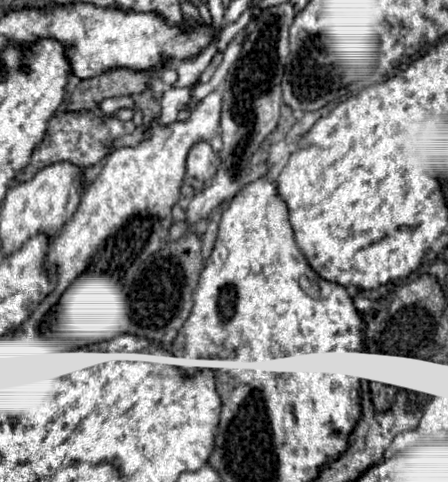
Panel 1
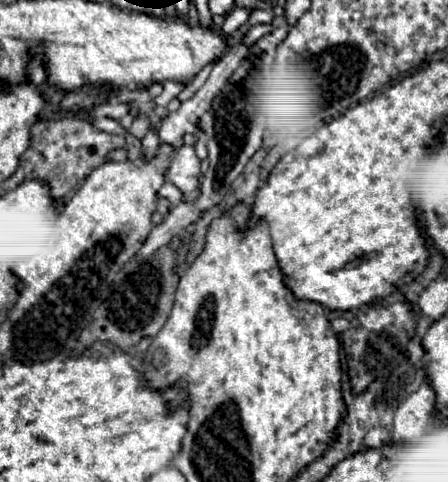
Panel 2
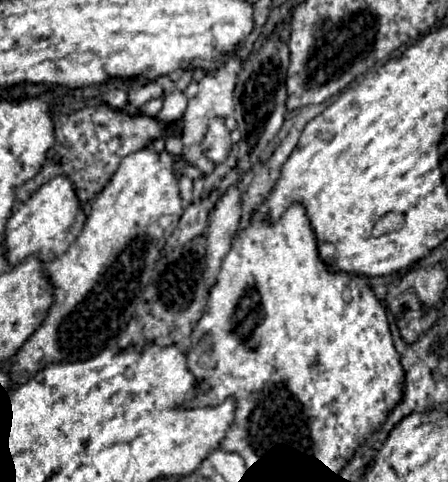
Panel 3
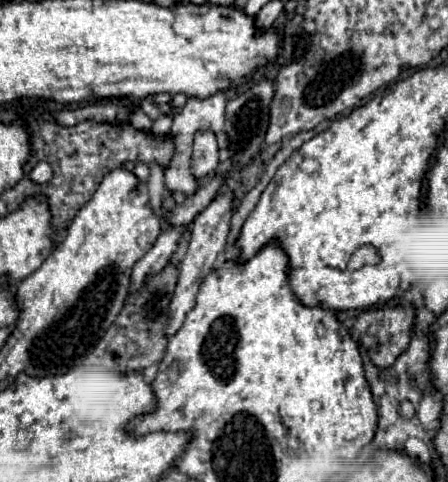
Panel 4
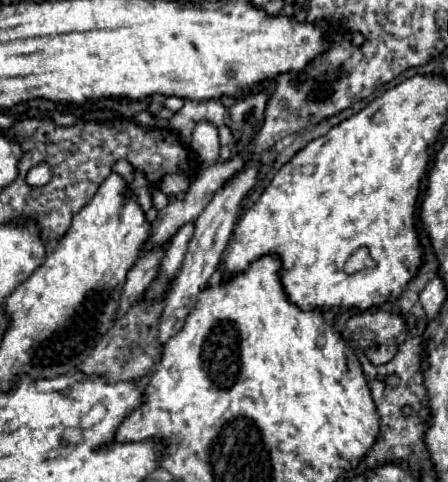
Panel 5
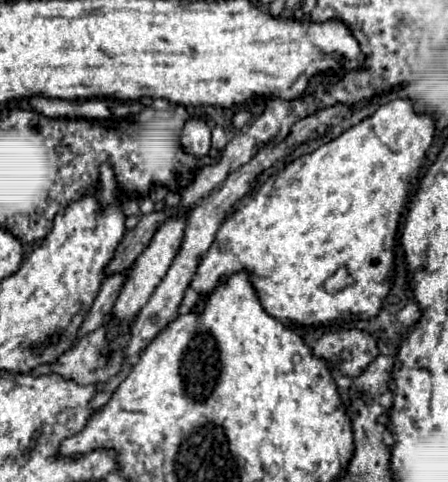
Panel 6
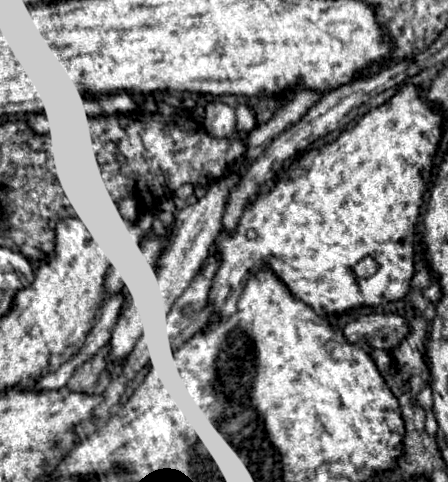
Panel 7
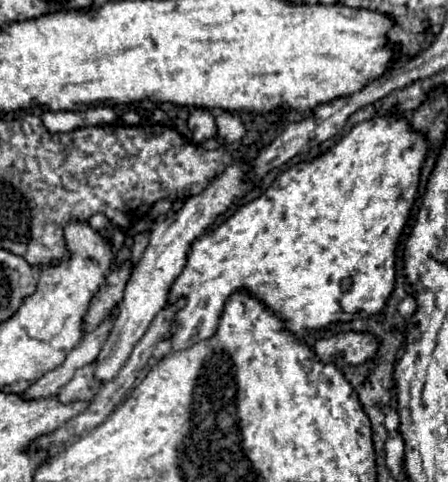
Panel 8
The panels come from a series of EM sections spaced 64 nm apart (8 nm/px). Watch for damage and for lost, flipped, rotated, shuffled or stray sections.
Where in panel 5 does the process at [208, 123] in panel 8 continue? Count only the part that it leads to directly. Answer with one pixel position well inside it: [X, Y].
[205, 144]

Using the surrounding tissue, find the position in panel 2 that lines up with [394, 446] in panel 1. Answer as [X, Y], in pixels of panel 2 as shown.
[370, 436]

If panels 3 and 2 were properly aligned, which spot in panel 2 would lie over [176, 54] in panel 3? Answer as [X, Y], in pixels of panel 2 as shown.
[156, 72]

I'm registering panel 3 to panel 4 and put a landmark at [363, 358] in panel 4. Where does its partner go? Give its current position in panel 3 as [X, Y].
[390, 327]

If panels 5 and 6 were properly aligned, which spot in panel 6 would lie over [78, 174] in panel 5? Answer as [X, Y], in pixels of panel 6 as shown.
[66, 171]

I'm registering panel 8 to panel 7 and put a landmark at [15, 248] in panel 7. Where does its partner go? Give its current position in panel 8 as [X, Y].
[19, 246]

